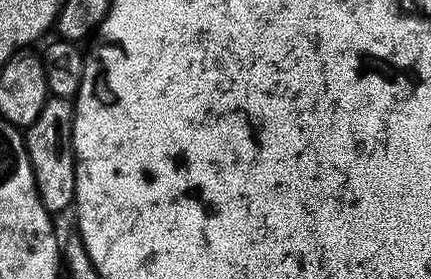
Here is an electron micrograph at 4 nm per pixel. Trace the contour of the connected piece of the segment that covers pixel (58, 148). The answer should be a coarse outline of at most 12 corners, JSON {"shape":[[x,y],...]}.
{"shape":[[52,96],[23,133],[49,214],[73,207],[74,104]]}

